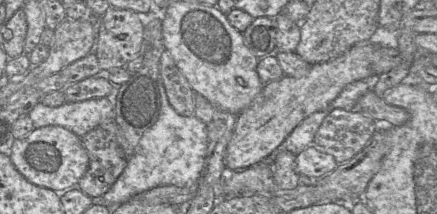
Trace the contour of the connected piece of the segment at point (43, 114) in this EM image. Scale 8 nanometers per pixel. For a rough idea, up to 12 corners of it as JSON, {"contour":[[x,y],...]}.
{"contour":[[112,97],[28,113],[35,129],[62,126],[82,137],[115,117]]}

